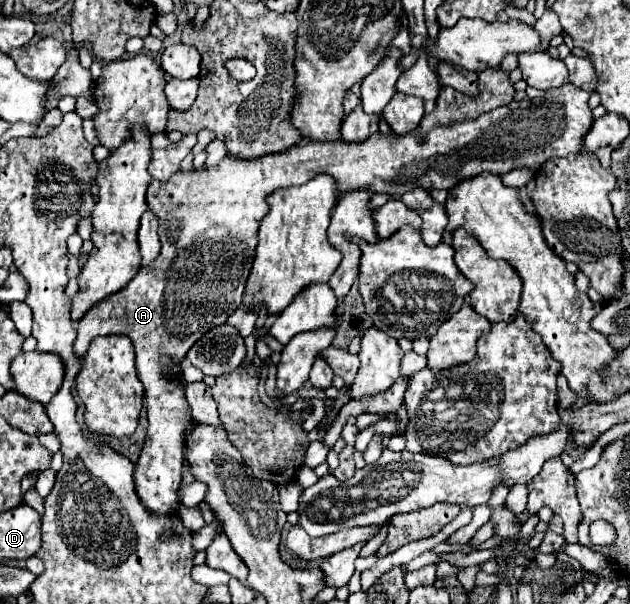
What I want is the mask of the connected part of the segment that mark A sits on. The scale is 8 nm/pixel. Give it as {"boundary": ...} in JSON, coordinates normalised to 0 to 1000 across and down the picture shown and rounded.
{"boundary":[[[894,141],[884,147],[865,151],[859,161],[811,167],[808,174],[789,177],[776,187],[767,187],[754,200],[732,200],[719,207],[694,207],[681,220],[668,220],[665,214],[646,224],[627,220],[595,220],[573,237],[548,237],[548,233],[484,233],[446,253],[427,253],[421,260],[402,267],[383,267],[373,260],[354,260],[348,276],[322,276],[303,283],[281,283],[268,300],[243,296],[237,303],[237,346],[252,363],[252,396],[256,396],[256,422],[237,439],[224,442],[217,459],[205,465],[198,478],[170,492],[157,505],[151,505],[125,535],[122,535],[122,565],[119,581],[125,591],[138,584],[144,561],[154,555],[202,555],[211,565],[217,588],[217,618],[230,641],[233,664],[233,690],[237,714],[221,753],[221,763],[211,780],[214,813],[237,843],[237,849],[271,853],[281,846],[281,806],[287,800],[290,780],[290,737],[294,720],[310,700],[303,690],[303,677],[294,664],[290,634],[268,631],[256,621],[259,608],[252,594],[268,588],[281,598],[294,594],[300,575],[316,565],[332,545],[354,538],[360,525],[383,508],[389,469],[398,449],[398,435],[408,409],[408,379],[417,366],[421,353],[427,353],[424,326],[440,313],[456,313],[462,306],[481,306],[497,293],[516,286],[535,300],[535,316],[567,316],[586,313],[589,320],[614,320],[621,326],[637,326],[656,310],[671,313],[719,313],[725,300],[738,293],[757,293],[767,283],[776,286],[808,286],[814,280],[840,280],[852,286],[859,273],[875,260],[897,260],[903,253],[919,253],[925,247],[925,227],[935,220],[941,207],[941,190],[932,174],[935,154],[916,147],[913,141]]]}

